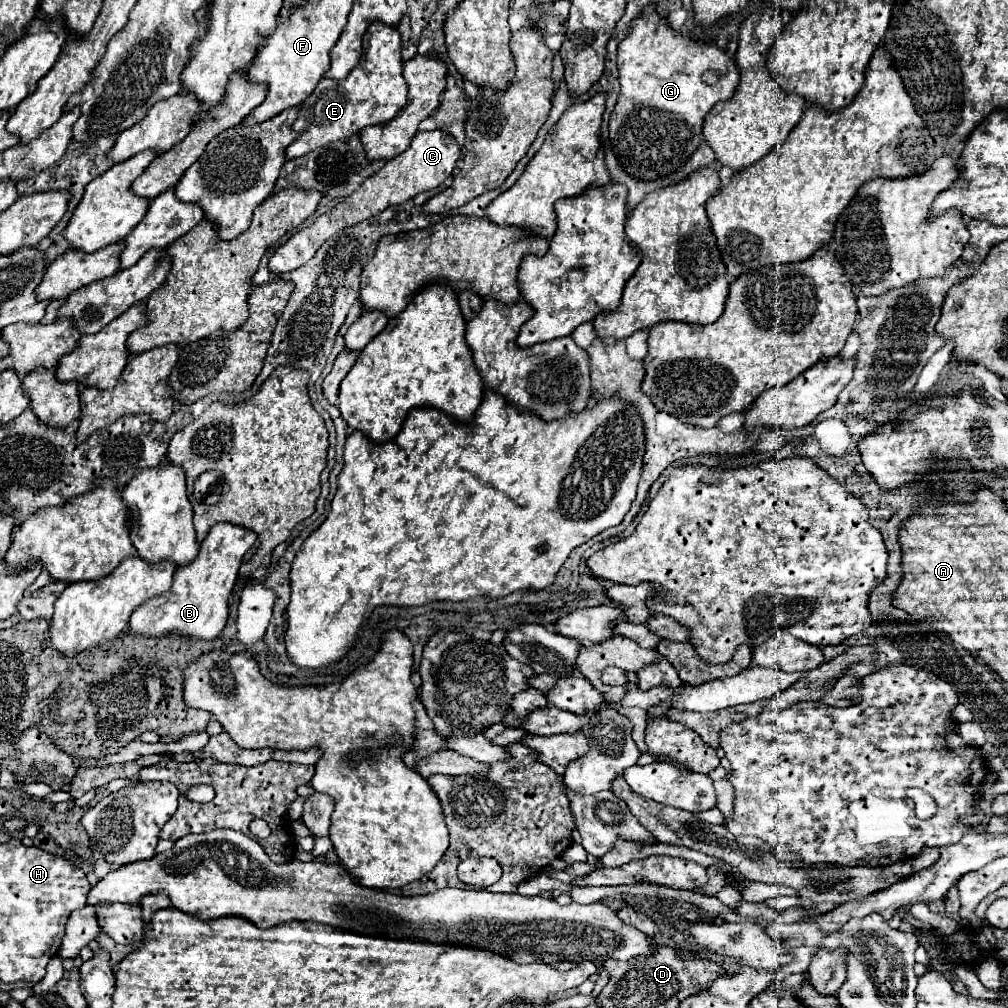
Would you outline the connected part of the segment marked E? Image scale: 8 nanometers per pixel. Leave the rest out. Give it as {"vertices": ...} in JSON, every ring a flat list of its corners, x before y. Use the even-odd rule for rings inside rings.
{"vertices":[[374,22,366,34,366,50,352,72,344,80,322,78,314,92,302,102,298,118,292,124,298,138,286,148,286,158,296,160,330,142,358,134,366,126,390,122,406,106,406,92,408,86,402,78,400,34,392,26]]}

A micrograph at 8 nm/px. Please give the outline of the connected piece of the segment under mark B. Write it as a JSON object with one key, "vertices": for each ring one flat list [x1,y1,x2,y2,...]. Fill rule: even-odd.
{"vertices":[[216,524,200,544,200,552,194,562,188,566,182,566,174,574,174,584,166,596,156,596,154,600,148,600,142,604,142,608,136,608,130,616,130,634,134,636,146,636,146,638,160,638,160,636,182,636,188,640,214,640,218,634,224,630,226,620,228,620,228,598,234,590,236,578,238,578,238,568,242,564,242,556,252,548,256,540,256,534,234,524]]}

